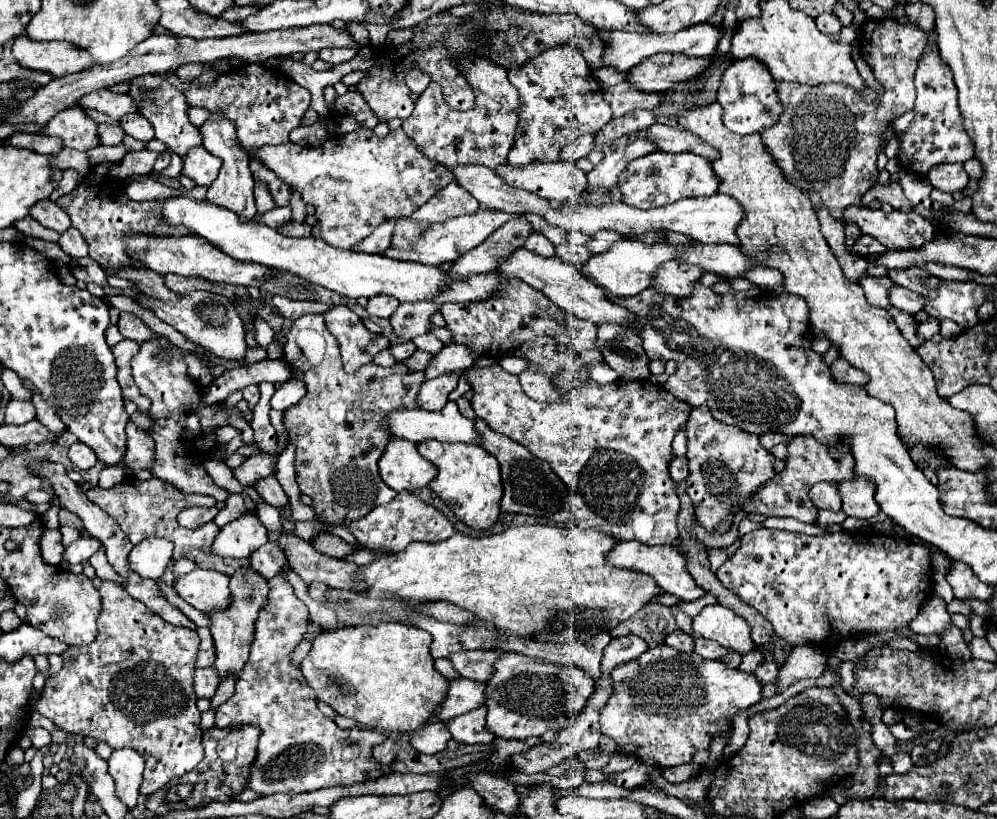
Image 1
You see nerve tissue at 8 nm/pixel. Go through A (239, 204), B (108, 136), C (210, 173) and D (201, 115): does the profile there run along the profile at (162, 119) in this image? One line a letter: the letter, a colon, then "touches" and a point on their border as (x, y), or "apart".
A: touches (200, 135)
B: apart
C: touches (190, 149)
D: touches (189, 119)

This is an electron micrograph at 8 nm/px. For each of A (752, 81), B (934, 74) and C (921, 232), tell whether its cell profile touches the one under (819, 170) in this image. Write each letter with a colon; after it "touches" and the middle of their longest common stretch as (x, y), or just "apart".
A: touches (780, 107)
B: touches (914, 76)
C: touches (847, 207)

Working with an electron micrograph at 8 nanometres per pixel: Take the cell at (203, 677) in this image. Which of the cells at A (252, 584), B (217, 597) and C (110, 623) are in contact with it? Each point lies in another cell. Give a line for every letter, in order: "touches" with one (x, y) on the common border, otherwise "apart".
A: touches (216, 673)
B: apart
C: touches (192, 685)

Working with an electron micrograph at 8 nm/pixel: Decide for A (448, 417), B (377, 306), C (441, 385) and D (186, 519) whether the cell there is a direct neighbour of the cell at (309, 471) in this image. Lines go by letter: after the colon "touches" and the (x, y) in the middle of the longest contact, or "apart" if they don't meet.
A: touches (393, 411)
B: apart
C: touches (418, 393)
D: apart

